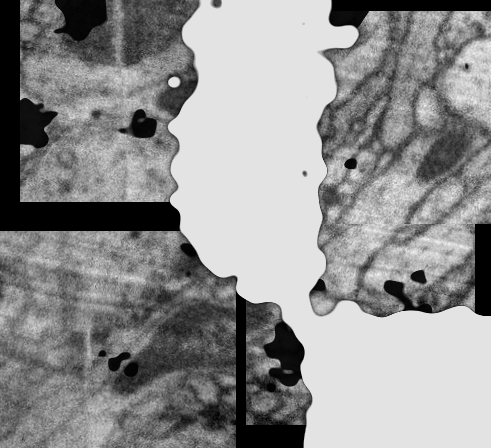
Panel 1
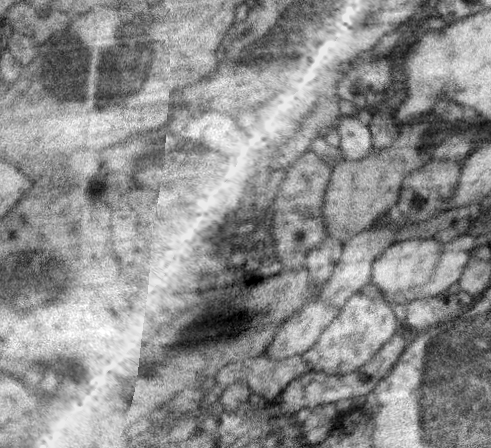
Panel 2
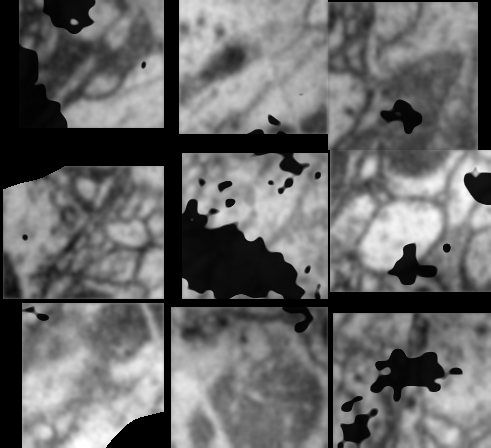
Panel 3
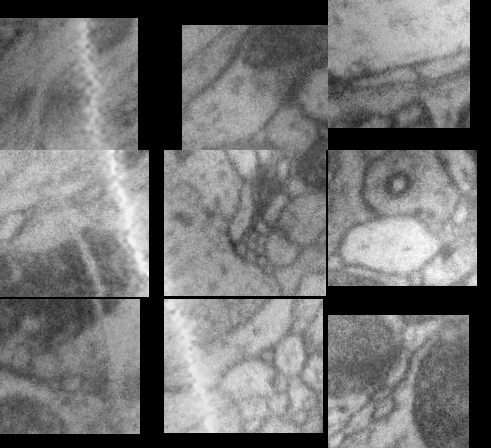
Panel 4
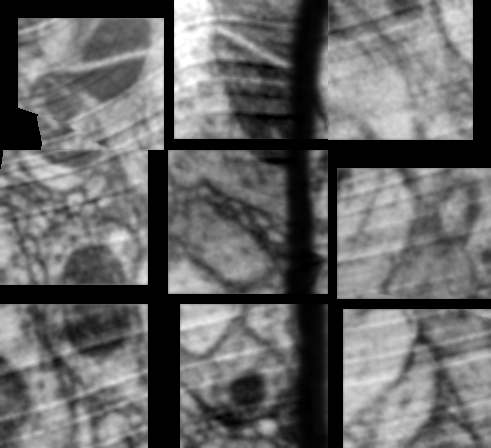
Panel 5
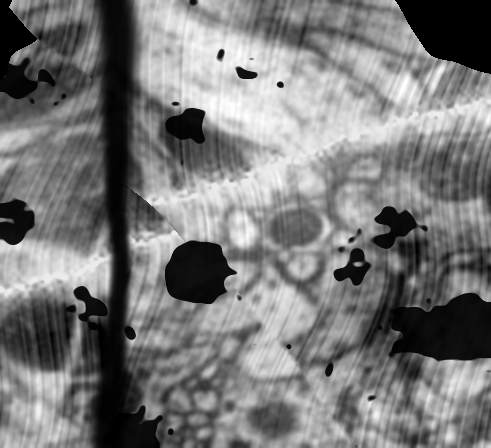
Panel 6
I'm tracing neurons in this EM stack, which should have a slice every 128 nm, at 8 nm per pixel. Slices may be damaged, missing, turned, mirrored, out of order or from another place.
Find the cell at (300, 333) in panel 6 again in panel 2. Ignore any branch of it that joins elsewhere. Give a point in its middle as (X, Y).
(417, 269)

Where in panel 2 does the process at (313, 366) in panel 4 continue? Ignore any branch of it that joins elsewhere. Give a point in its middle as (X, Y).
(311, 388)

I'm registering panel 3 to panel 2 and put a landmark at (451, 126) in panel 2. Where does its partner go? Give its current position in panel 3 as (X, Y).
(111, 74)

